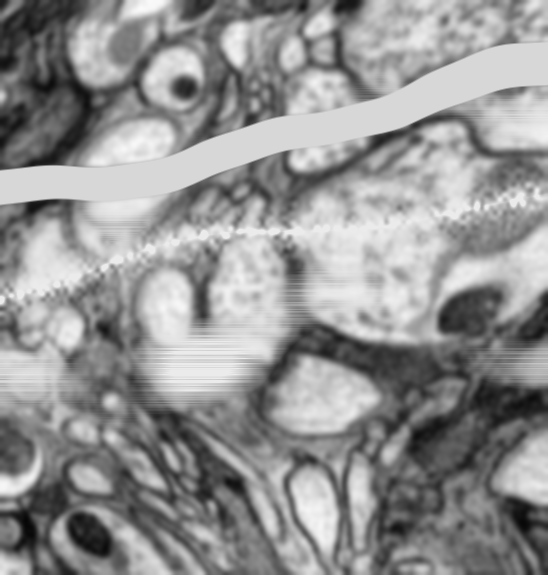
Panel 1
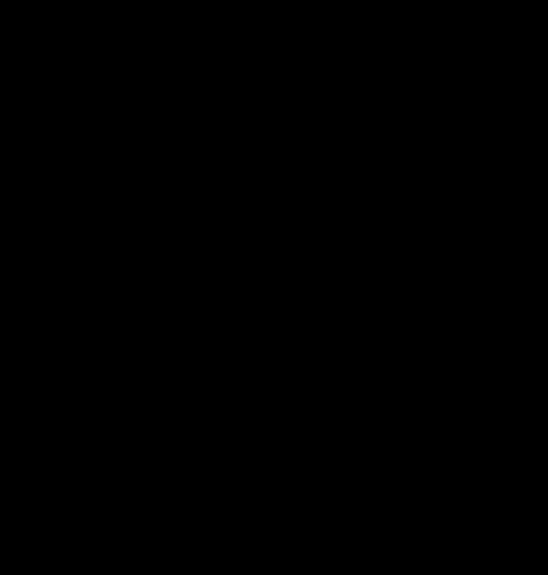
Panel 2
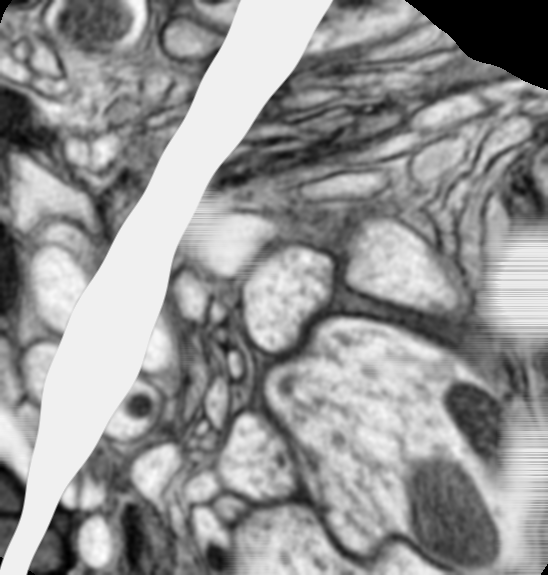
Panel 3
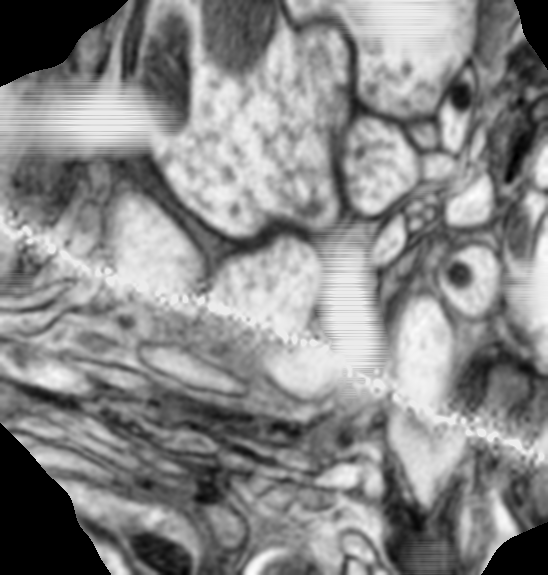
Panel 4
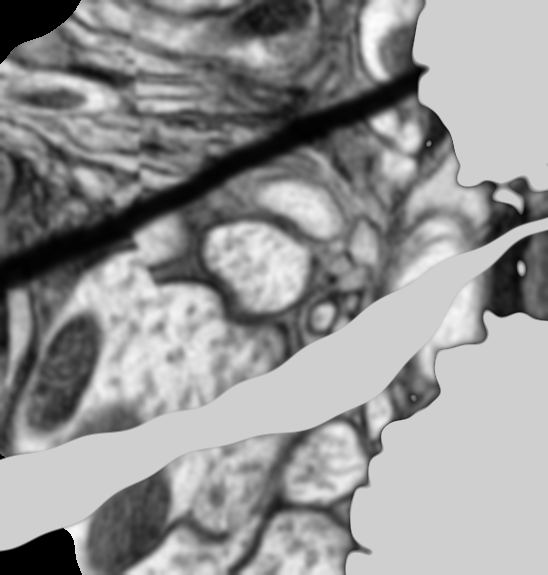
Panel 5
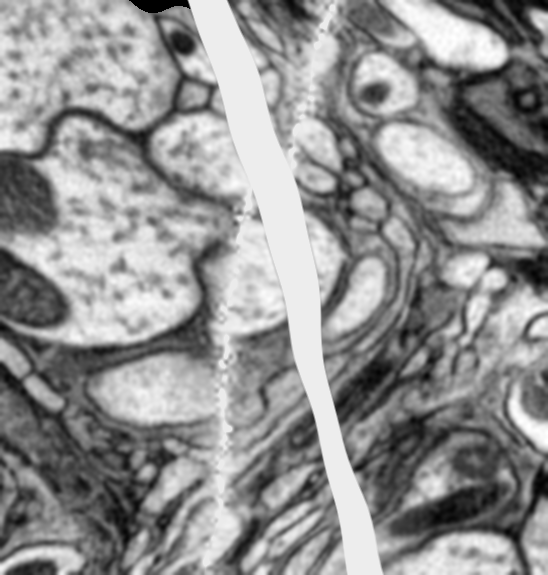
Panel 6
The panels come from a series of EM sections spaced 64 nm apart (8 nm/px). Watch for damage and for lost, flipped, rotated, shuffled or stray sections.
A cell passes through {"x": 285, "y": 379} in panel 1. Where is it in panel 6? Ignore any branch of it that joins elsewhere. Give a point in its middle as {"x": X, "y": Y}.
{"x": 166, "y": 388}

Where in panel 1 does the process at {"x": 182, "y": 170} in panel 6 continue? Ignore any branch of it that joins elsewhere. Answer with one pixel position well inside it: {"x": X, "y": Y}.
{"x": 316, "y": 103}

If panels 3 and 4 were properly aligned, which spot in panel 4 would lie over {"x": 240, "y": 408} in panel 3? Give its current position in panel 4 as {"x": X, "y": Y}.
{"x": 371, "y": 221}

